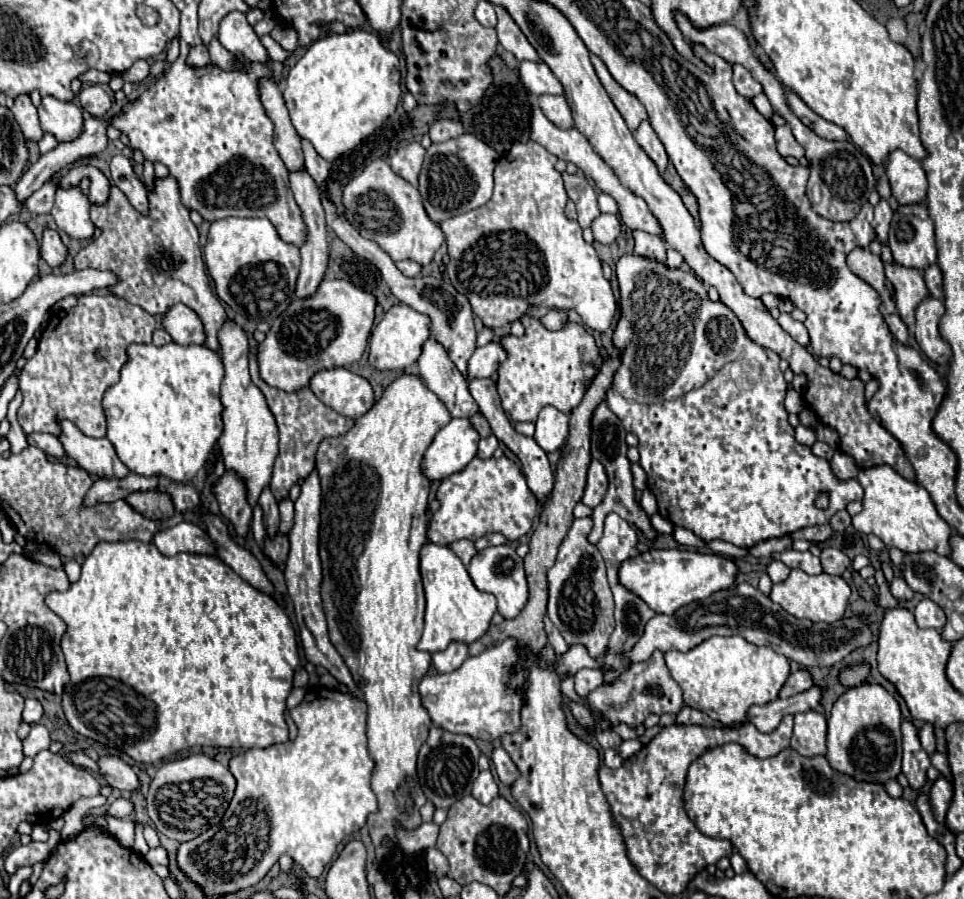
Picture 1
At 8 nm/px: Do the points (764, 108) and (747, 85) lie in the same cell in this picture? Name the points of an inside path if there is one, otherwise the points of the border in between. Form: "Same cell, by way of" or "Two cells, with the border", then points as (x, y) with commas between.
Two cells, with the border (751, 100), (760, 93), (764, 93)

